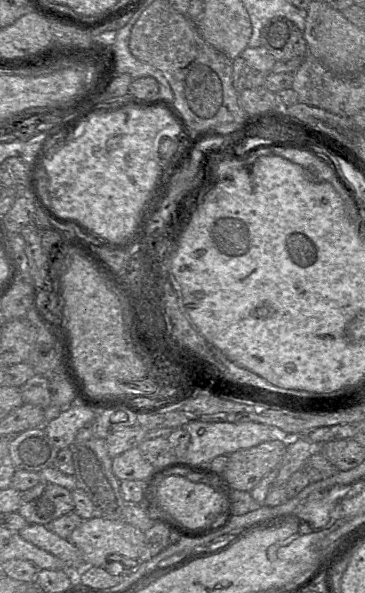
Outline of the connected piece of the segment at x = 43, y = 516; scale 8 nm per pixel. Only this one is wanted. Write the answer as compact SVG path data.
M48 481L21 492L18 512L31 524L47 525L58 517L74 511L72 491Z

